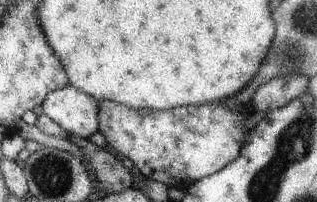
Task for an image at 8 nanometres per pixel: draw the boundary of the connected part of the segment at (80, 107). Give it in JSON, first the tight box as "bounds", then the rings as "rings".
{"bounds":[41,84,98,139],"rings":[[[70,84],[50,91],[41,106],[43,114],[67,134],[87,139],[98,129],[97,101]]]}

